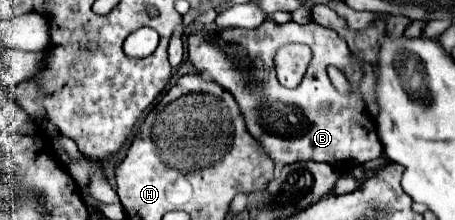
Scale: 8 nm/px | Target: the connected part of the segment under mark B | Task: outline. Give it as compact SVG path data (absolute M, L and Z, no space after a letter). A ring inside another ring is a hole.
M266 21L262 23L258 29L242 29L242 39L240 39L240 29L232 27L232 29L224 29L224 33L220 31L208 31L200 29L200 31L192 31L186 39L188 43L188 59L194 65L196 71L210 75L210 79L214 83L218 83L220 87L224 87L228 93L232 93L232 97L236 99L248 133L252 133L252 137L258 141L258 145L264 149L264 153L278 163L296 163L296 161L324 161L328 165L342 165L342 173L346 173L348 169L368 163L372 159L378 159L382 155L382 145L380 139L376 135L376 125L370 119L370 115L366 113L366 107L362 103L362 97L358 93L358 65L352 61L350 49L346 45L346 41L332 29L322 27L314 21L306 23L306 25L298 25L294 21L278 25L274 21ZM286 43L306 43L312 49L312 61L308 65L308 71L304 75L304 79L300 81L300 85L296 89L286 89L278 83L276 73L274 73L274 53L280 45ZM334 65L340 71L344 71L346 77L350 77L350 85L354 85L354 89L344 95L340 91L336 91L336 87L332 85L332 81L328 79L326 67Z

